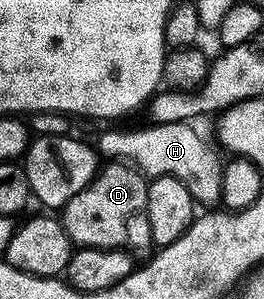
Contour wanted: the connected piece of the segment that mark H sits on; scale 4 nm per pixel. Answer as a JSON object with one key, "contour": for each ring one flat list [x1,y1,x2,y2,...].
{"contour":[[183,123,154,125,137,132,107,132,97,141,97,148,104,159,125,161,148,179,173,176,181,180,198,205,217,204,223,193,223,164,215,160,198,132,192,128,190,123]]}

